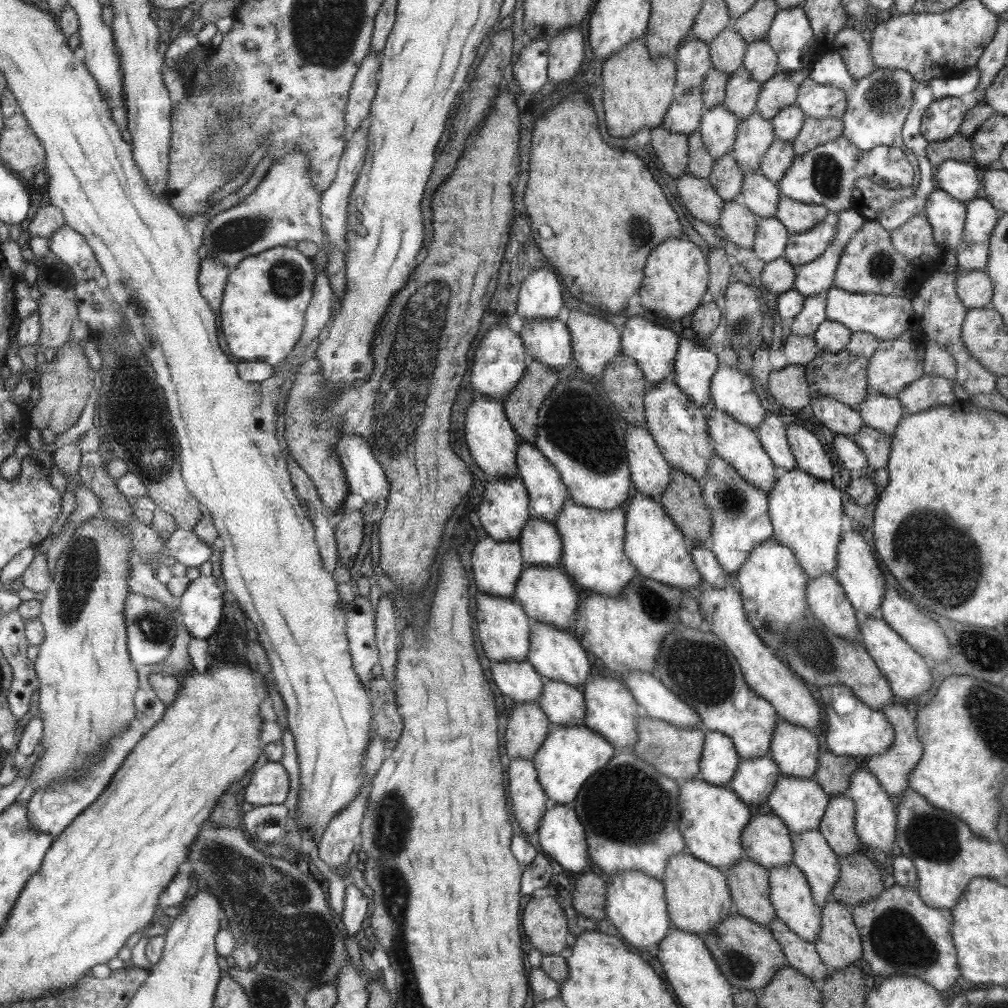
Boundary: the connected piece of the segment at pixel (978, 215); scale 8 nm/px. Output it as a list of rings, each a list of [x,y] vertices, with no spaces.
[[[983,196],[967,201],[967,218],[963,241],[957,249],[956,261],[960,270],[986,270],[990,238],[998,224],[999,210]]]

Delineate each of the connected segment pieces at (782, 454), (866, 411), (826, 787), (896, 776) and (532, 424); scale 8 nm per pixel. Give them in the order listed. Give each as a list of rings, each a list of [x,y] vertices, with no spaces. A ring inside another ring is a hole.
[[[768,414],[754,431],[758,435],[763,450],[769,455],[778,471],[789,471],[797,467],[797,463],[793,462],[794,455],[789,452],[785,442],[783,422],[777,416]]]
[[[870,392],[857,408],[867,427],[887,436],[893,436],[898,423],[905,416],[905,410],[897,397],[891,398],[881,393]]]
[[[827,750],[819,753],[818,768],[815,769],[813,780],[828,796],[838,795],[846,793],[851,775],[857,769],[852,756],[835,755]]]
[[[896,700],[889,705],[885,705],[881,711],[883,714],[886,714],[891,722],[891,726],[895,729],[895,738],[885,751],[870,756],[865,766],[882,783],[887,794],[895,800],[909,786],[907,777],[910,776],[911,769],[915,769],[915,765],[919,764],[923,748],[918,740],[917,727],[913,725],[913,714],[905,709],[904,703],[900,704],[900,701]]]
[[[539,362],[526,364],[521,381],[503,399],[506,418],[523,441],[535,444],[538,410],[557,384],[557,374]]]

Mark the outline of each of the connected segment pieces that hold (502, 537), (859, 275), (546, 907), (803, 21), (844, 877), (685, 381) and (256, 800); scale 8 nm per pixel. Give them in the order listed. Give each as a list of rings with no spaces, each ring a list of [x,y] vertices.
[[[499,477],[488,480],[483,497],[477,506],[478,519],[481,524],[481,533],[495,541],[515,541],[523,530],[523,525],[530,520],[529,496],[523,487],[521,479],[517,477]]]
[[[866,219],[862,228],[847,241],[842,256],[838,260],[833,286],[857,294],[883,294],[908,297],[913,268],[899,251],[891,245],[890,233],[872,219]]]
[[[543,892],[533,896],[523,907],[523,934],[533,948],[543,955],[561,954],[565,944],[565,916],[560,903],[551,896],[543,898]]]
[[[801,6],[785,10],[779,9],[765,36],[765,41],[777,52],[778,66],[782,71],[801,71],[803,66],[809,68],[817,56],[818,42],[815,42],[815,39]]]
[[[861,851],[851,853],[844,858],[838,858],[839,880],[834,886],[831,899],[837,902],[843,902],[847,905],[857,905],[859,902],[868,902],[876,898],[883,892],[883,885],[881,884],[881,874],[879,870],[873,866],[873,862],[865,856],[861,856]]]
[[[679,341],[679,349],[674,356],[672,382],[678,390],[693,399],[699,406],[704,406],[710,395],[710,379],[717,370],[717,358],[697,342]]]
[[[265,760],[255,768],[244,788],[243,802],[255,806],[281,804],[289,792],[289,780],[279,762]]]

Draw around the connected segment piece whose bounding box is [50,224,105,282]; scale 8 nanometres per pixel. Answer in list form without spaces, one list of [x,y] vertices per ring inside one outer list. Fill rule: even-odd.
[[[65,224],[50,238],[50,250],[53,250],[63,262],[73,268],[73,274],[80,281],[91,279],[104,280],[105,272],[95,251],[83,234]]]

